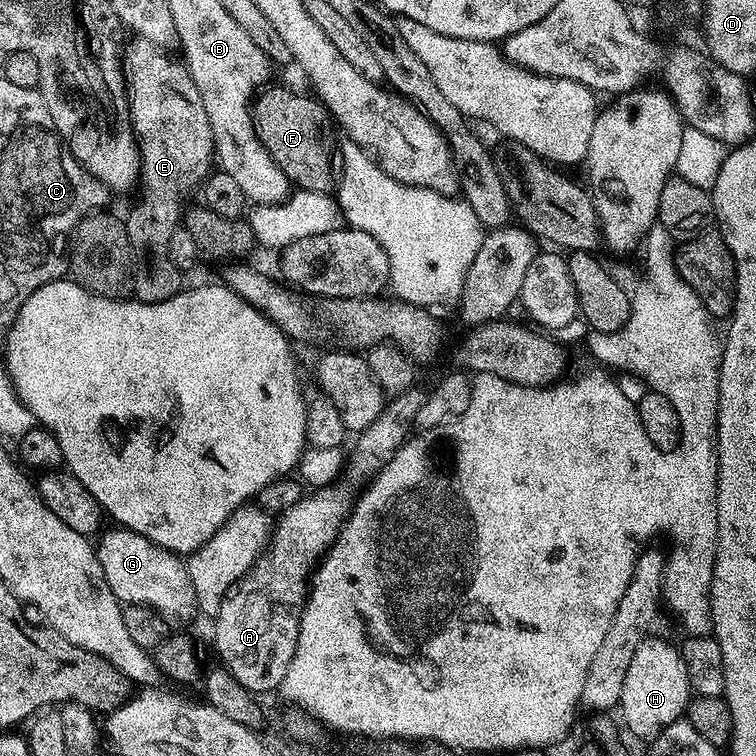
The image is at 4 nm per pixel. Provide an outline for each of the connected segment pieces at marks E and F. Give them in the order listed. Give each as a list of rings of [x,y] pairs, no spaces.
[[[132,38],[128,48],[122,52],[124,82],[128,97],[128,119],[131,131],[136,139],[140,157],[138,189],[140,193],[128,212],[128,221],[122,226],[128,231],[128,243],[137,253],[144,255],[144,265],[134,272],[134,296],[142,304],[162,302],[182,291],[182,272],[176,268],[168,253],[171,236],[181,227],[180,215],[192,195],[197,195],[198,186],[203,185],[214,168],[216,157],[216,139],[210,126],[210,118],[206,118],[206,110],[200,105],[199,99],[187,96],[192,88],[192,75],[179,59],[167,56],[161,45],[154,40]]]
[[[268,88],[257,98],[256,105],[251,105],[250,119],[270,158],[285,172],[289,182],[297,189],[331,193],[334,188],[334,164],[332,168],[332,128],[328,125],[330,114],[319,99],[309,96],[299,96],[288,88]]]

